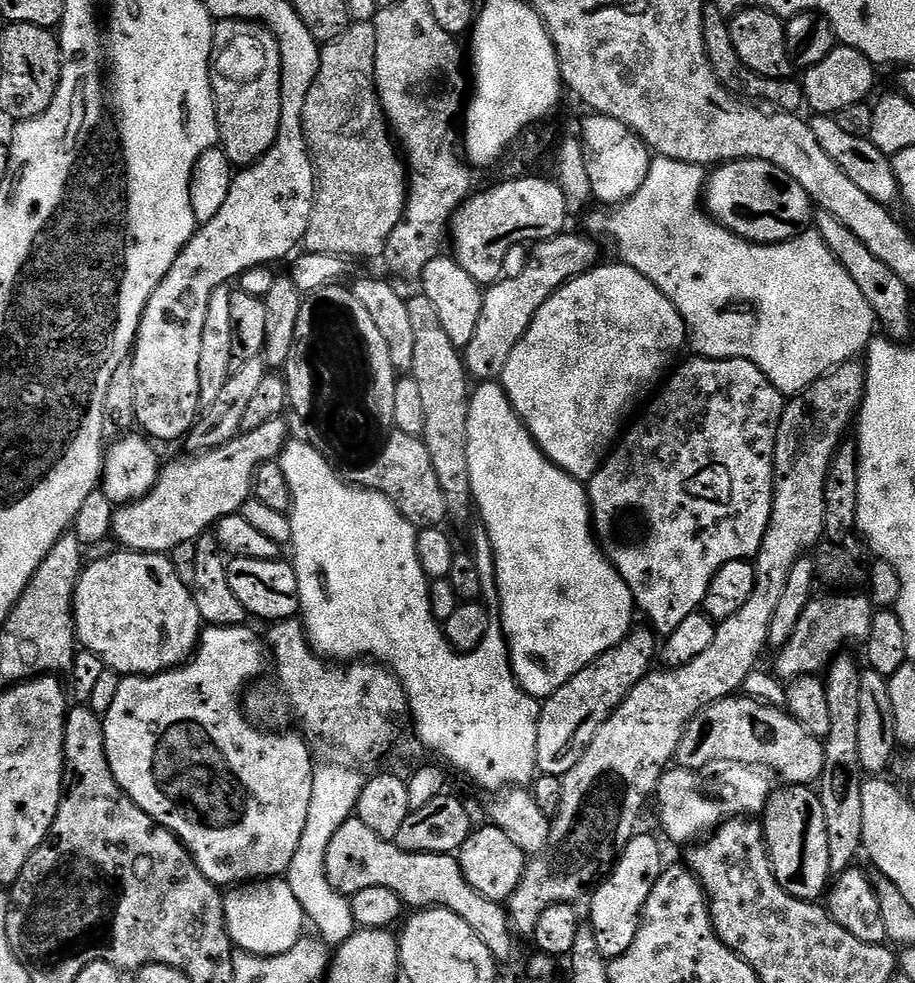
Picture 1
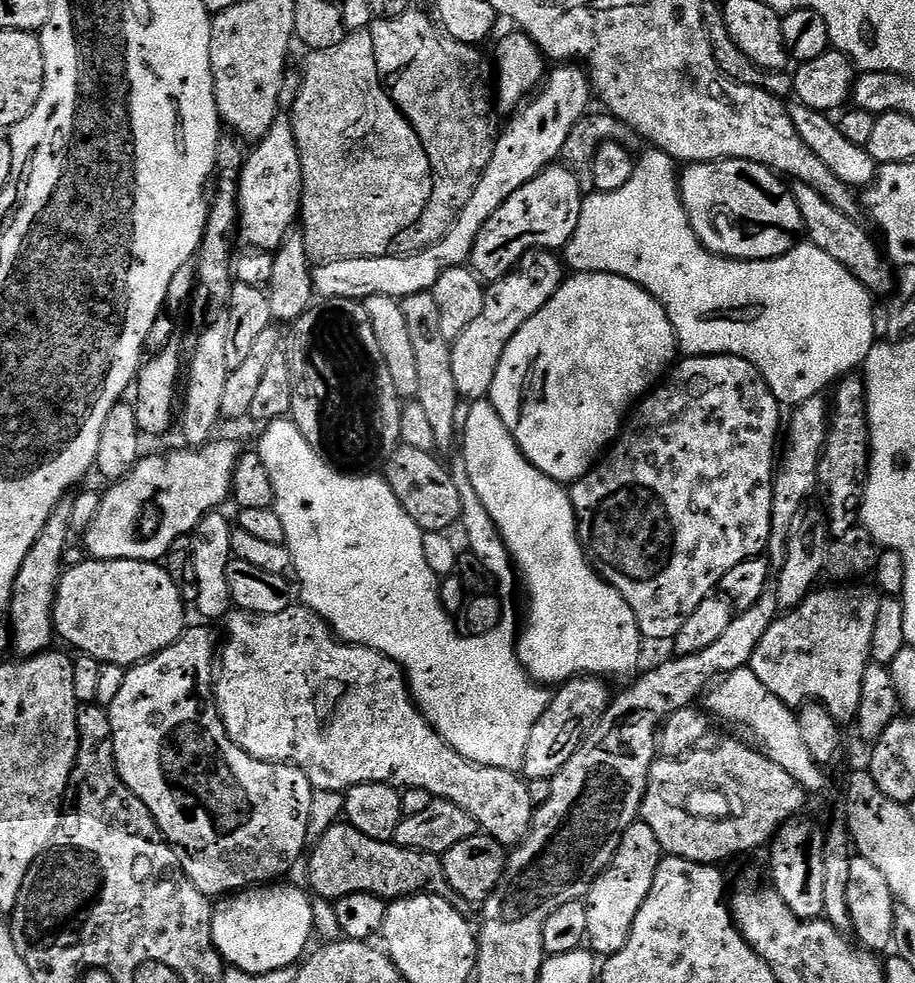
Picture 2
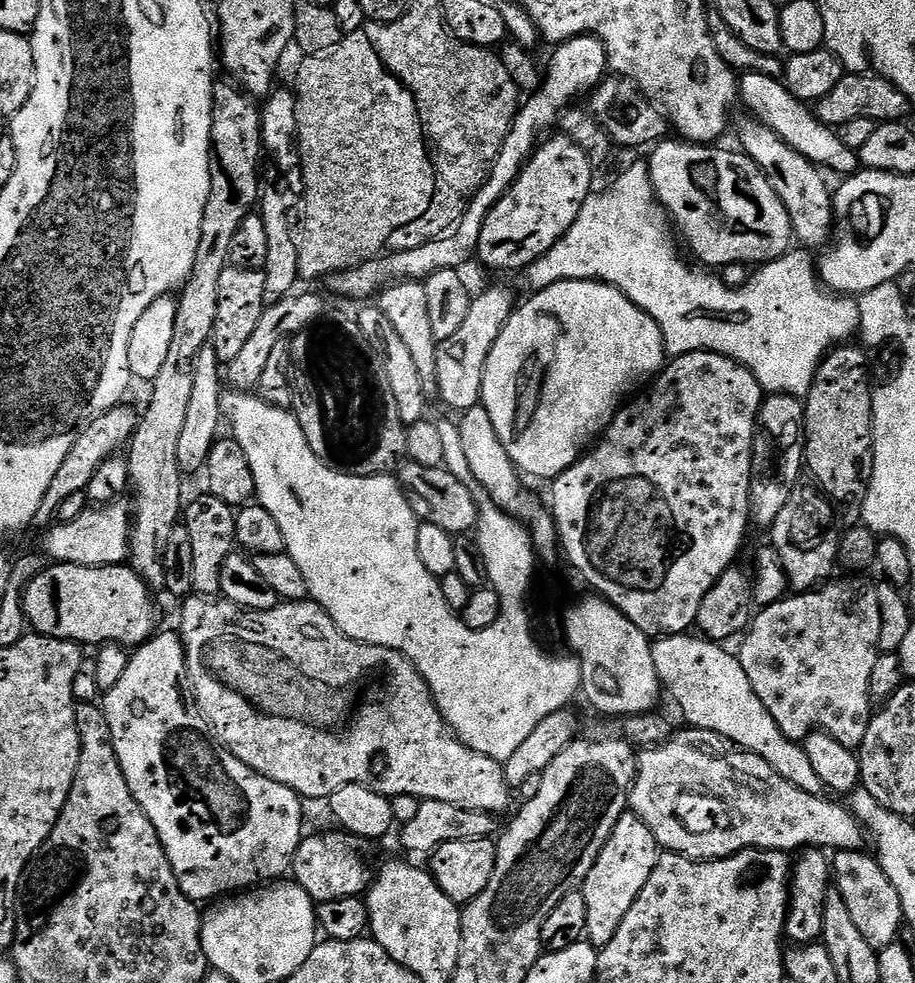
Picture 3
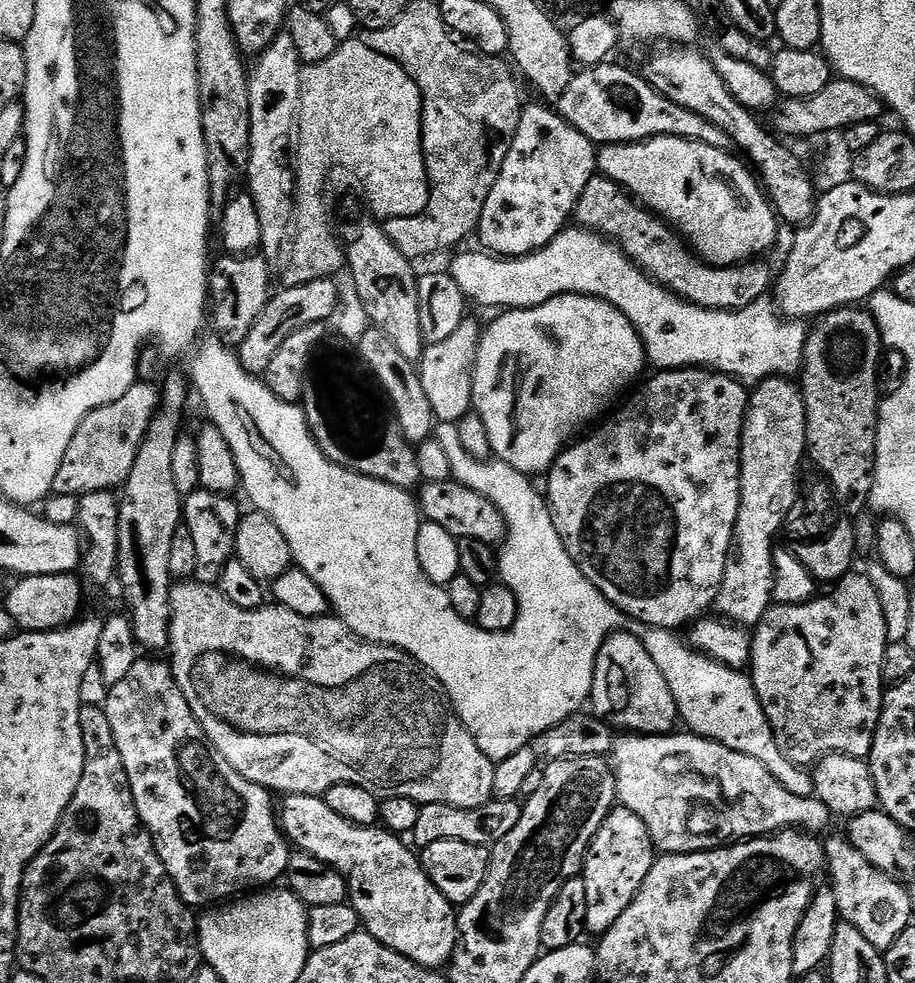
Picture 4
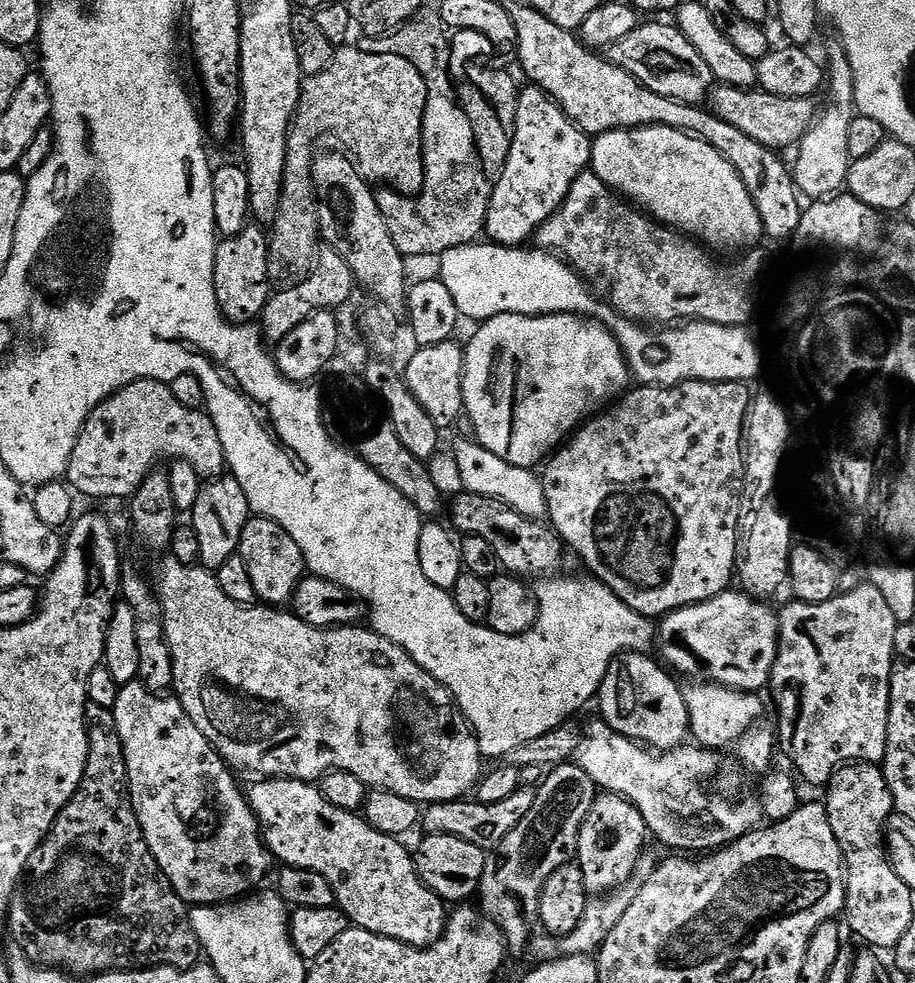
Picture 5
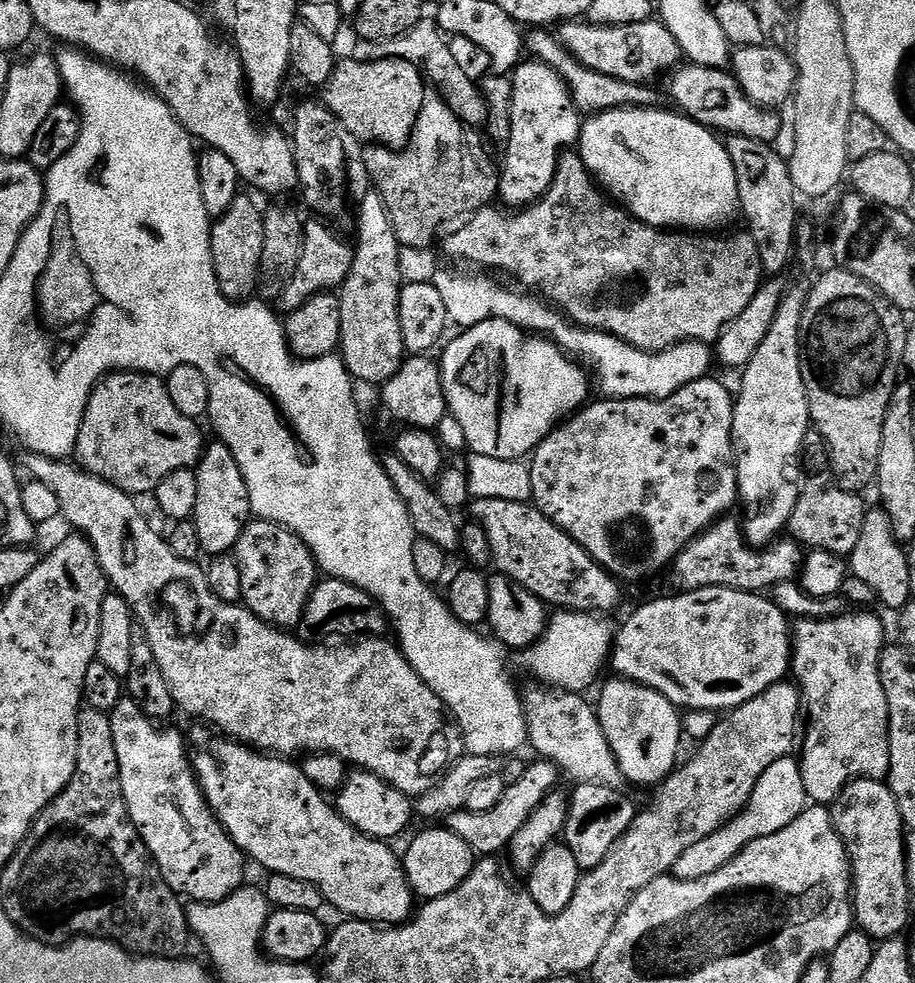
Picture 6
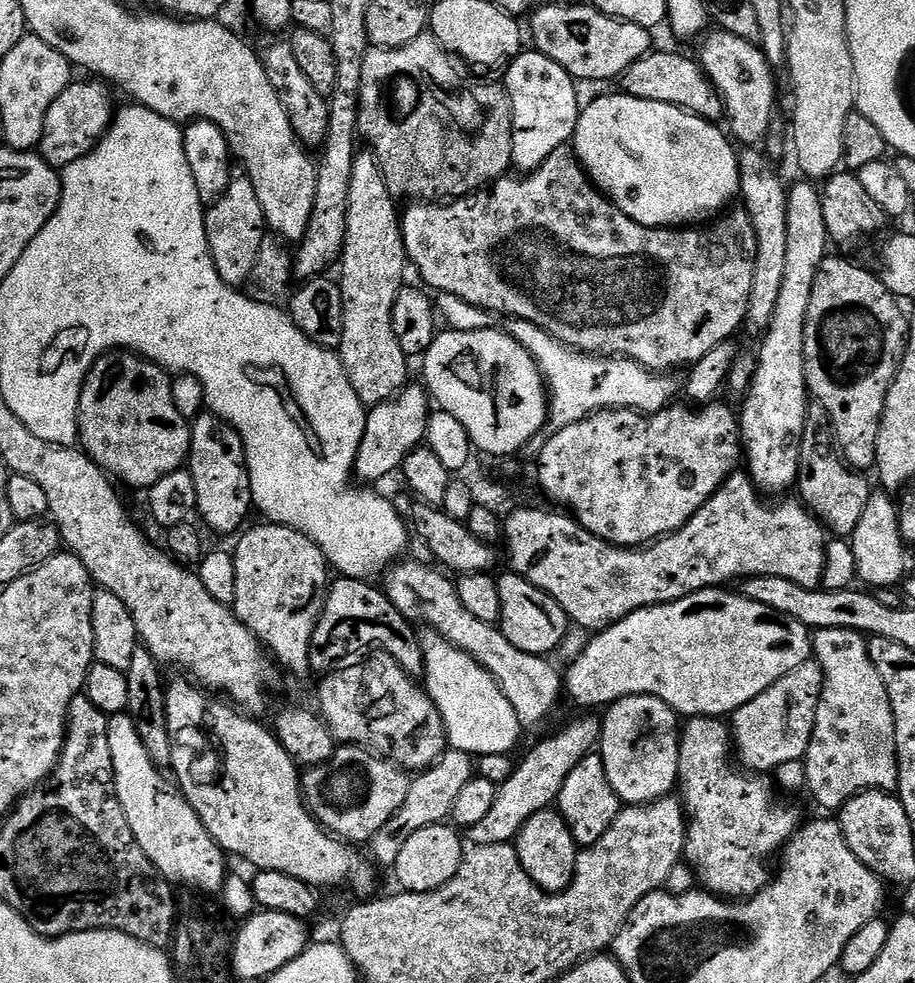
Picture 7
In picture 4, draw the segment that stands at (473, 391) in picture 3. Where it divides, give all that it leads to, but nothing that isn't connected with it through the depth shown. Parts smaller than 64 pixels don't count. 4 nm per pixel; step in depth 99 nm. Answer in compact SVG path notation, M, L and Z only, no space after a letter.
M465 318L458 330L450 334L450 338L427 345L418 361L422 390L426 390L426 398L430 398L430 406L439 422L456 424L464 415L473 411L472 375L481 335L481 325L476 325L472 318Z

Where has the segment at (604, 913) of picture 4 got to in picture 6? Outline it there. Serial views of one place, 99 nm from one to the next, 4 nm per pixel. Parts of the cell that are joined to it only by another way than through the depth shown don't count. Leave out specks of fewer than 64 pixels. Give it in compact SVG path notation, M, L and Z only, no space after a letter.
M581 784L575 785L576 789L570 792L568 802L568 821L564 824L562 833L563 843L568 845L570 854L574 854L574 862L582 870L597 868L610 854L610 850L626 834L628 827L634 822L638 808L632 805L632 800L628 796L623 796L620 788L608 788L604 784Z

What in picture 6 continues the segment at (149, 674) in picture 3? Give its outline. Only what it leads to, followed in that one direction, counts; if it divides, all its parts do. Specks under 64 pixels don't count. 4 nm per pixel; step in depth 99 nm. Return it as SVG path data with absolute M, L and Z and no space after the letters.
M123 699L114 706L111 712L112 729L114 730L114 750L118 754L122 794L128 807L128 817L140 831L148 853L160 869L162 878L172 891L192 902L213 904L224 900L230 893L245 883L244 864L246 857L240 848L228 836L228 831L220 825L211 806L206 802L204 792L192 770L189 749L183 735L171 732L168 726L157 726L148 716L138 710L130 699Z

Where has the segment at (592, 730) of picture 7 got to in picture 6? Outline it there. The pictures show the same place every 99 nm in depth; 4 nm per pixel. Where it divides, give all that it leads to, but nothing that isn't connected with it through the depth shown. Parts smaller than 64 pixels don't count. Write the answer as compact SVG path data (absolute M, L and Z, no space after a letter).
M543 758L535 762L537 764L534 762L528 764L526 774L522 774L518 782L505 787L502 798L498 798L498 806L494 806L494 810L485 812L461 810L446 817L446 827L454 834L458 834L458 838L462 838L462 842L466 842L466 846L470 846L470 850L476 853L477 857L492 858L503 853L514 838L514 834L518 834L518 830L526 826L526 818L530 818L530 814L534 814L534 810L538 810L541 802L557 787L556 779L561 779L562 776L560 769Z

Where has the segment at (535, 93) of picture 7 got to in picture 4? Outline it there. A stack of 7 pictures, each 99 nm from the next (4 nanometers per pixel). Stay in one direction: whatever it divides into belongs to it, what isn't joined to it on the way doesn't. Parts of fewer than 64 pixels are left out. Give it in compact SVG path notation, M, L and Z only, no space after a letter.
M537 102L537 104L532 104L523 109L520 114L520 121L518 122L518 130L514 134L512 139L512 145L508 147L508 156L502 162L500 167L500 172L496 176L496 181L494 186L490 190L490 194L486 198L486 206L482 210L482 218L480 219L480 227L478 229L478 237L485 249L491 255L494 256L528 256L531 252L536 252L540 248L546 247L550 241L556 239L556 235L563 232L569 220L573 217L576 204L582 196L582 190L586 188L586 182L590 182L590 178L597 175L598 169L596 166L596 154L598 148L597 145L593 144L590 138L586 138L586 134L582 134L578 130L574 130L574 126L570 126L564 119L558 115L557 112L553 112L547 104L543 102Z

